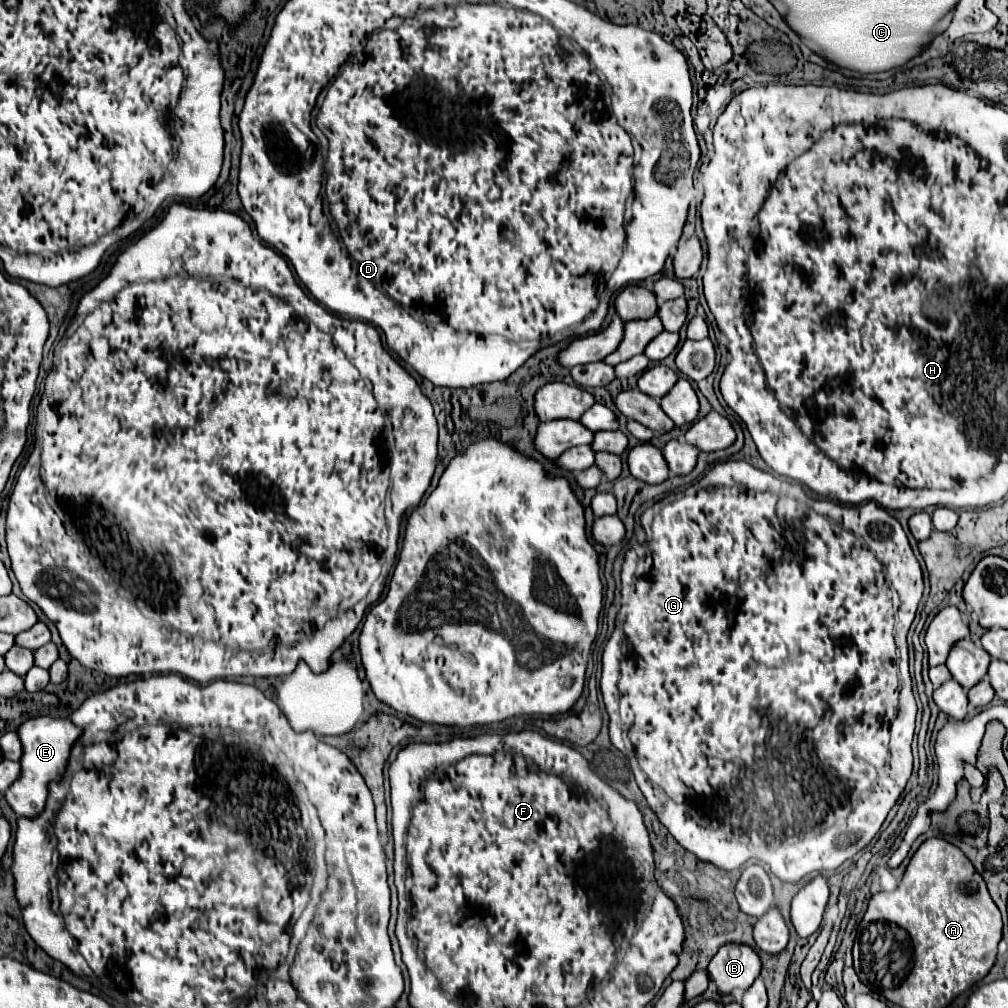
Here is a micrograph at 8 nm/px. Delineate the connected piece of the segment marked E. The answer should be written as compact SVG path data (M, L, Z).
M49 715L27 719L17 727L17 735L21 737L21 777L9 789L5 791L5 799L11 805L11 809L19 817L35 817L37 813L43 811L45 801L47 801L47 785L55 779L59 781L65 767L67 767L67 757L69 749L75 743L75 739L81 735L81 729L75 727L69 719L55 719Z

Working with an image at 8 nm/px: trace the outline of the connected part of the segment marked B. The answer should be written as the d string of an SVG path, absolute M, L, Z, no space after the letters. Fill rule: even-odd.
M737 943L723 945L707 965L709 981L715 985L719 995L729 995L735 989L747 989L761 973L759 955Z

